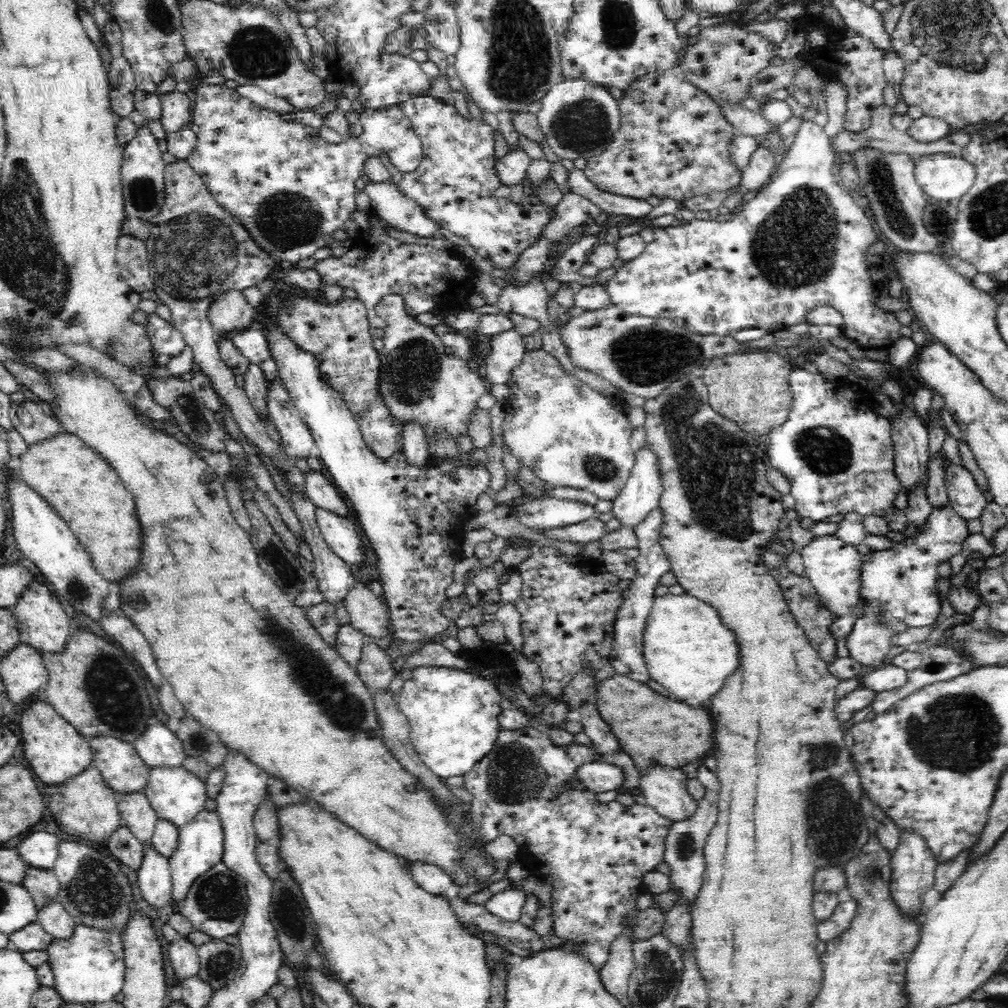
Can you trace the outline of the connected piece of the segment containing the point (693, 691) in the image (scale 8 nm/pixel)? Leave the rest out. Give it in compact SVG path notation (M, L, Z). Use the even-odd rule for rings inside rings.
M668 593L653 600L645 624L643 659L650 676L668 688L674 698L700 706L722 690L726 678L740 664L740 652L734 632L722 626L713 606L686 593Z

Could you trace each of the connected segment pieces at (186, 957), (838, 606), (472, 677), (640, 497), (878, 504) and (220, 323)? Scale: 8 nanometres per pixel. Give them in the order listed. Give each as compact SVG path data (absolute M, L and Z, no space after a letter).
M179 934L179 940L168 946L168 956L172 962L173 978L175 982L188 980L192 976L197 976L200 970L199 956L197 948L188 937Z
M836 534L814 537L801 550L804 561L804 572L808 580L814 585L820 602L830 611L832 620L829 624L830 632L840 643L850 634L854 625L852 606L860 600L859 579L862 570L862 555L855 546L842 542Z
M422 666L407 673L405 684L398 695L397 706L410 724L410 742L423 764L446 779L451 776L465 776L492 748L501 729L499 715L503 712L503 696L497 686L478 674L449 667Z
M644 446L636 454L626 484L613 500L613 517L620 520L621 526L633 528L648 516L650 510L659 506L662 491L658 455L650 446Z
M798 365L793 367L792 374L789 376L790 390L792 393L793 402L790 410L790 418L786 419L781 425L775 426L774 430L768 434L770 438L770 448L768 448L768 458L770 464L780 470L791 484L790 494L796 499L795 510L800 516L804 518L810 518L815 522L822 522L822 520L828 520L830 516L834 514L846 514L846 512L855 512L860 516L866 517L870 515L884 516L888 510L894 508L894 500L898 496L898 492L901 490L901 484L899 483L897 474L895 473L895 449L894 443L892 443L890 419L878 415L869 399L864 402L864 398L860 398L860 391L853 388L845 380L842 381L828 381L821 373L812 373L804 369L803 366Z
M232 289L220 293L211 303L208 319L214 330L223 335L250 328L258 316L256 308L249 304L242 291Z

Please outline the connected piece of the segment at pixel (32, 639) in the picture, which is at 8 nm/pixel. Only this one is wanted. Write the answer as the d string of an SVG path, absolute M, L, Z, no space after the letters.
M36 580L30 582L30 586L26 586L26 590L22 592L22 596L18 598L16 606L13 606L11 611L16 617L20 642L34 647L40 654L59 654L64 650L66 640L70 638L68 614L64 612L62 602L50 591L48 585L44 586Z

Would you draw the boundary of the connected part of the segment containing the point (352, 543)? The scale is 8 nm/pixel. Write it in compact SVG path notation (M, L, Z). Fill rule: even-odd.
M316 508L315 520L326 544L339 556L340 560L352 566L364 564L366 545L353 520L322 508Z

